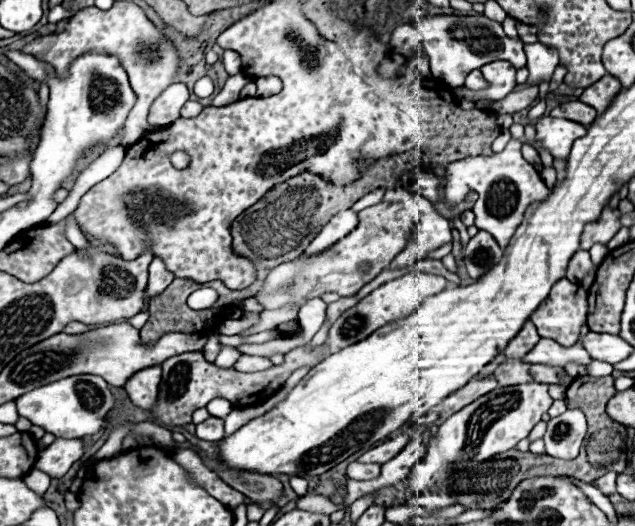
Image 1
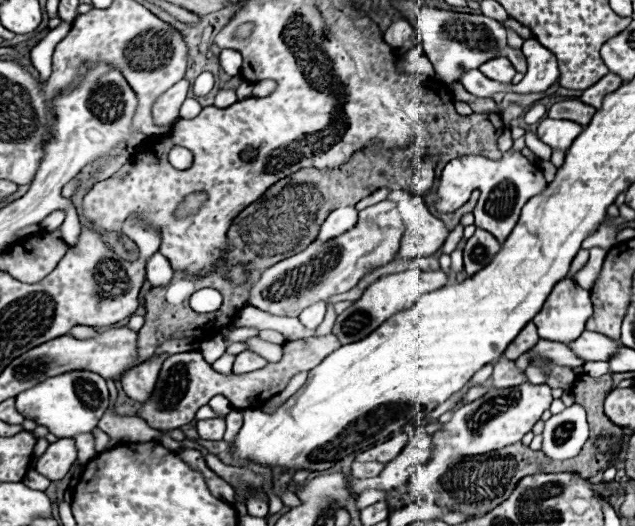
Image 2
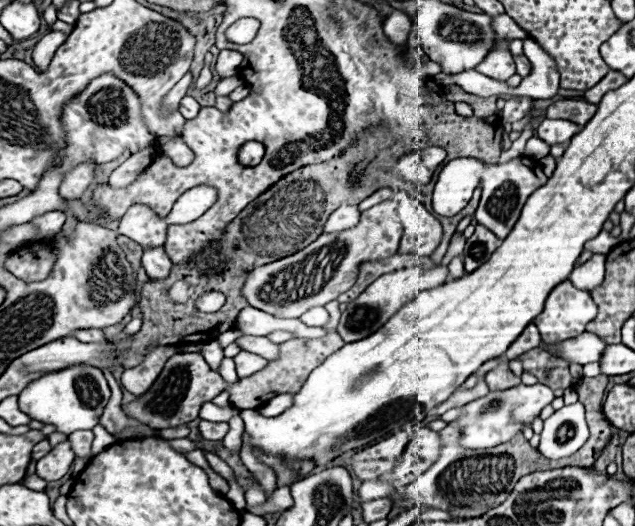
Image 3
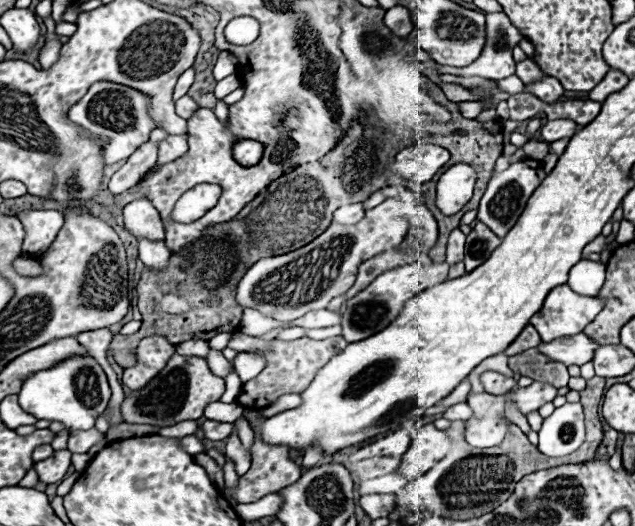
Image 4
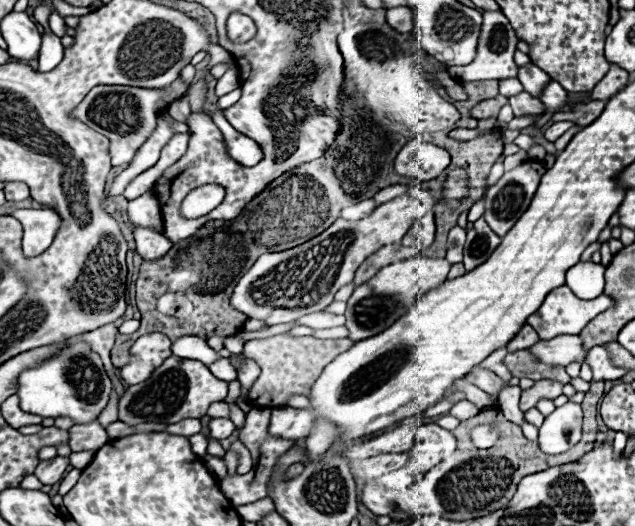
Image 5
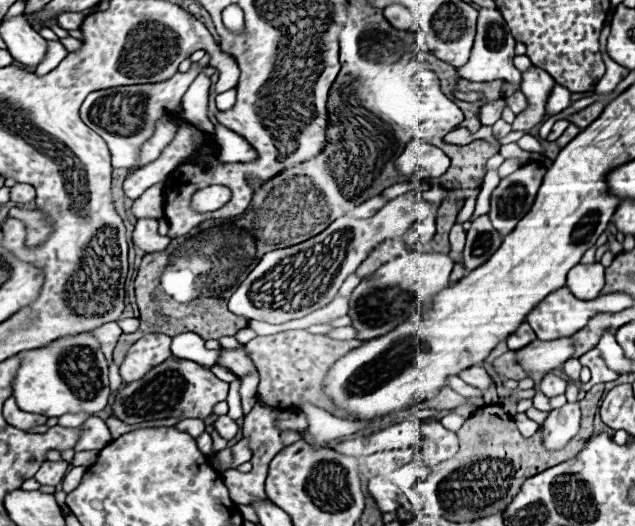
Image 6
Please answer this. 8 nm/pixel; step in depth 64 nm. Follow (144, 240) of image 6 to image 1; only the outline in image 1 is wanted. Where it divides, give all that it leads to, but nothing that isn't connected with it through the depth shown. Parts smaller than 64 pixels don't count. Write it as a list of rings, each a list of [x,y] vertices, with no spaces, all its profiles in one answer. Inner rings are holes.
[[[154,258],[150,264],[150,276],[148,276],[148,298],[154,298],[166,290],[166,286],[174,280],[174,276],[164,268],[164,262],[160,258]]]

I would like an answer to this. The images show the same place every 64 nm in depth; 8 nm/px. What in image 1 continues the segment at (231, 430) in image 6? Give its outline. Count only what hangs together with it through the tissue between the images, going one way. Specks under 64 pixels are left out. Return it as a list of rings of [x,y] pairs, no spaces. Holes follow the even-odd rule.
[[[208,418],[202,424],[196,426],[196,436],[200,440],[208,440],[208,442],[218,442],[224,436],[224,422],[220,418]]]

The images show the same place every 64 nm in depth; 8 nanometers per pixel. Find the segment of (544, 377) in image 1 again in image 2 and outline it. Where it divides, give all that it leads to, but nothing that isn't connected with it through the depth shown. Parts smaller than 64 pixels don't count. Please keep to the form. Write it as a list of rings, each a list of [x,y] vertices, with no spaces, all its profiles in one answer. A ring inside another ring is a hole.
[[[528,366],[524,372],[526,372],[526,376],[528,376],[528,380],[532,384],[542,384],[542,382],[548,380],[548,374],[542,368],[538,368],[538,366]]]

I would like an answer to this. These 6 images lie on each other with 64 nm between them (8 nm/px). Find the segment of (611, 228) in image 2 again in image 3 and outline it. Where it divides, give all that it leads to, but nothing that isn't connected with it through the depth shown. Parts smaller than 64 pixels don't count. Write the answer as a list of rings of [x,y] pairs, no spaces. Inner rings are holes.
[[[602,230],[594,240],[588,240],[584,244],[584,248],[590,252],[596,252],[596,254],[608,254],[616,244],[618,244],[618,238],[614,238],[610,232]]]

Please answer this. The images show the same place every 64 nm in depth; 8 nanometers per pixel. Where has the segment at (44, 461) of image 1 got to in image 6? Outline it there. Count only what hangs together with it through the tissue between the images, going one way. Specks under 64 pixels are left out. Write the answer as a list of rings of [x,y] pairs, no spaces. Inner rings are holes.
[[[58,460],[58,462],[44,462],[40,470],[34,474],[34,478],[44,484],[44,486],[58,486],[68,470],[68,462]]]

